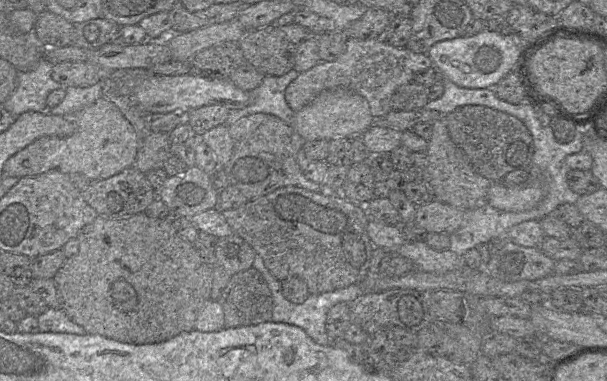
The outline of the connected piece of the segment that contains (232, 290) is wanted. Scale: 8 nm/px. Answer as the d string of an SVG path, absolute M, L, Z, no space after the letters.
M253 266L230 277L218 302L227 328L258 325L272 318L273 295L262 274Z

